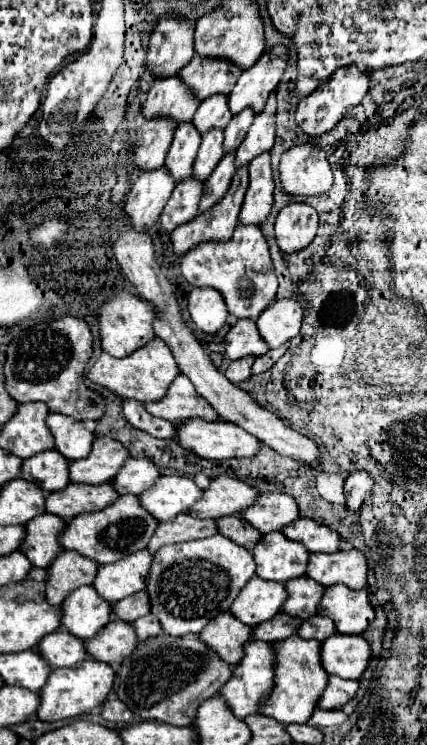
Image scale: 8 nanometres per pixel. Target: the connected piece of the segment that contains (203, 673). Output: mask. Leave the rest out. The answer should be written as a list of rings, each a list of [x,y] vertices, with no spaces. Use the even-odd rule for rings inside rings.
[[[160,634],[144,640],[122,662],[116,676],[118,698],[142,720],[158,720],[170,726],[192,726],[198,706],[216,696],[220,686],[232,678],[232,668],[200,636],[170,636]]]

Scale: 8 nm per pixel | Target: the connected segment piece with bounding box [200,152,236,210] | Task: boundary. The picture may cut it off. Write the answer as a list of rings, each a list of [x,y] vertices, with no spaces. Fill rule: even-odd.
[[[228,152],[228,154],[224,154],[224,158],[218,162],[218,166],[216,166],[216,170],[210,174],[210,178],[204,182],[204,194],[202,194],[202,200],[200,200],[200,210],[208,210],[208,206],[212,206],[214,202],[218,202],[218,200],[226,194],[234,172],[236,172],[234,154]]]

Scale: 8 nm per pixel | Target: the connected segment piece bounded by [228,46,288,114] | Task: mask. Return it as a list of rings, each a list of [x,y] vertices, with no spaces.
[[[274,46],[266,50],[248,70],[242,70],[236,86],[228,96],[228,106],[232,114],[238,114],[246,106],[260,112],[268,100],[268,94],[282,80],[288,62],[288,48]]]

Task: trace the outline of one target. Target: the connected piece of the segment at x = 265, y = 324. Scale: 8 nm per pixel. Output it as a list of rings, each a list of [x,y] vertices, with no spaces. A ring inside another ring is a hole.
[[[280,298],[272,300],[272,304],[258,316],[256,326],[268,346],[278,348],[298,334],[302,318],[304,306],[296,298]]]

